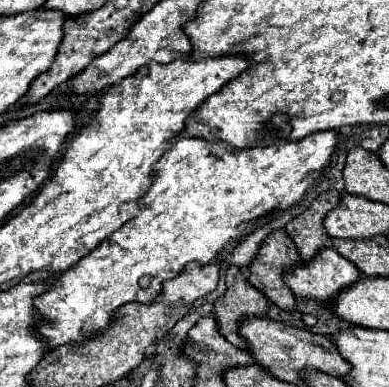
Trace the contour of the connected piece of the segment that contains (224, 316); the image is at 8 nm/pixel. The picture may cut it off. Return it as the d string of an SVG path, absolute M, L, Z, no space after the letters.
M228 266L226 270L226 292L214 302L214 314L218 322L220 334L226 336L228 342L246 348L248 344L238 332L238 320L246 314L266 314L268 300L262 292L258 292L242 274L238 266Z

